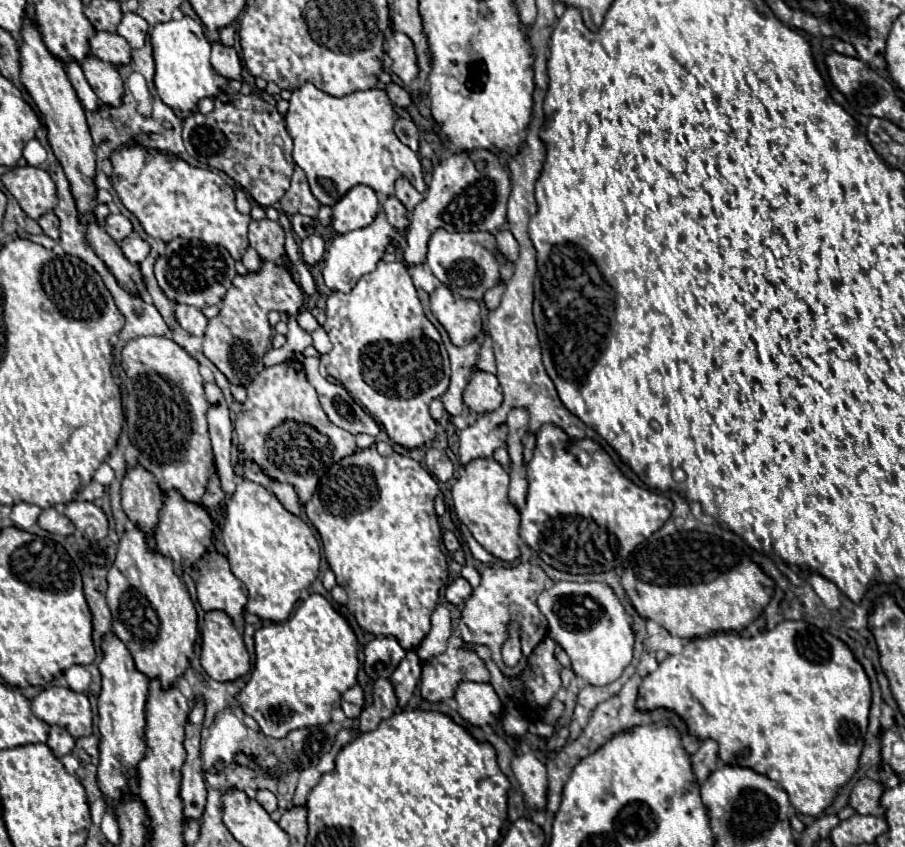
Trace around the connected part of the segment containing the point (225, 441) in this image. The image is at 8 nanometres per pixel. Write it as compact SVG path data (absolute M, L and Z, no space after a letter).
M205 382L205 396L209 402L207 422L209 422L209 436L211 436L211 446L215 454L215 464L219 464L219 476L223 476L223 490L231 494L235 492L235 472L229 460L231 432L233 432L229 408L215 382Z

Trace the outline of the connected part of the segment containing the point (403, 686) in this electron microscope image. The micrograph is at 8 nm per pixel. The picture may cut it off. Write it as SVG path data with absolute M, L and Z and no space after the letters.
M409 650L407 656L401 660L399 668L391 676L391 684L397 692L399 706L407 704L407 700L411 698L413 690L419 684L419 678L421 678L421 660L419 660L415 650Z

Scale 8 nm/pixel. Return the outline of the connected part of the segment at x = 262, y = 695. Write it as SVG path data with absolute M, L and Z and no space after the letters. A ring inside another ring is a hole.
M311 594L307 600L303 600L285 622L275 622L259 628L253 638L255 666L249 682L237 694L237 702L269 738L285 738L295 728L327 724L331 720L329 712L341 706L343 692L357 684L357 638L349 622L339 612L335 612L333 606L319 594Z

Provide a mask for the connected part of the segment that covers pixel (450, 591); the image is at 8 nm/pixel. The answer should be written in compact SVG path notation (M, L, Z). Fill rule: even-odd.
M465 578L453 580L445 590L445 598L451 604L463 604L469 596L471 596L471 584Z

